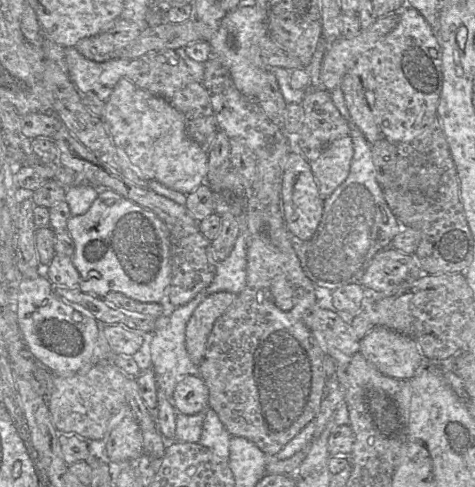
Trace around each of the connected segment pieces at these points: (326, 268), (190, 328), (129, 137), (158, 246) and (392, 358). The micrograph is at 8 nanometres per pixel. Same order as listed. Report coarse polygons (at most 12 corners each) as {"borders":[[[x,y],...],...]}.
{"borders":[[[330,91],[354,155],[313,237],[294,240],[307,278],[359,283],[402,226],[377,182],[372,145]],[[237,294],[206,297],[186,326],[186,349],[199,366],[216,320]],[[122,77],[103,121],[144,179],[188,195],[208,153],[166,99]],[[111,189],[66,229],[81,291],[162,303],[170,230]],[[377,326],[360,340],[382,374],[411,379],[426,361],[412,338]]]}

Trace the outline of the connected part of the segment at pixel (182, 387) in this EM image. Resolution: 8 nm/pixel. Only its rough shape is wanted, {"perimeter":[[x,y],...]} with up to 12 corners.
{"perimeter":[[200,375],[177,384],[174,407],[194,415],[208,406],[208,388]]}

